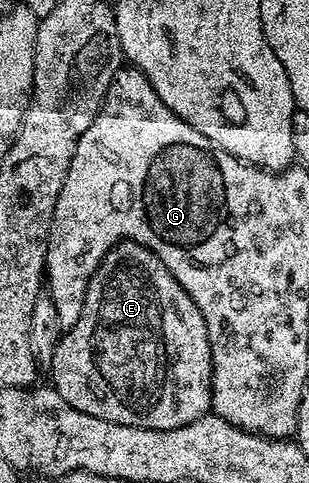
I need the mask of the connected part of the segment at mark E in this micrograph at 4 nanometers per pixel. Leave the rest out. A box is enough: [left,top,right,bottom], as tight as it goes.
[48,242,214,429]

